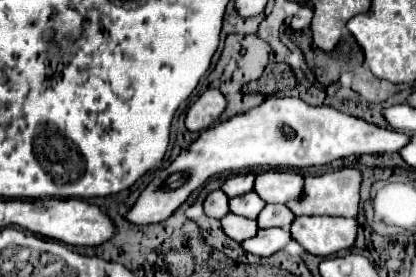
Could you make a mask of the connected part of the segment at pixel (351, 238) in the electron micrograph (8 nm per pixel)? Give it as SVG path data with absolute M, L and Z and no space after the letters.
M295 217L289 231L307 253L327 257L355 243L357 221L345 217Z

